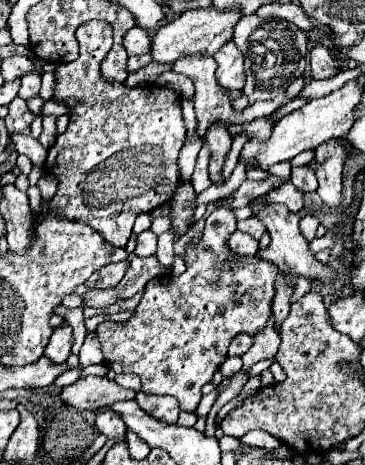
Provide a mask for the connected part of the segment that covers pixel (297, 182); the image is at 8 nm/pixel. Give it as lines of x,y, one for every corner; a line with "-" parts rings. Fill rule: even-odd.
296,166
296,168
292,168
292,180
290,182
296,188
300,188
302,192
314,192
318,188
316,176
314,176
310,166

